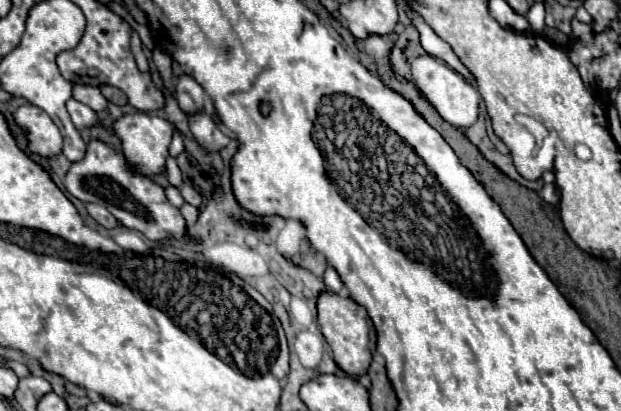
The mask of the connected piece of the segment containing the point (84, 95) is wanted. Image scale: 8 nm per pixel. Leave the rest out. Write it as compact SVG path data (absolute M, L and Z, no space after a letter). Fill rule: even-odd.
M74 86L74 98L86 106L90 106L94 112L102 112L106 110L108 100L100 94L100 90L96 86Z

